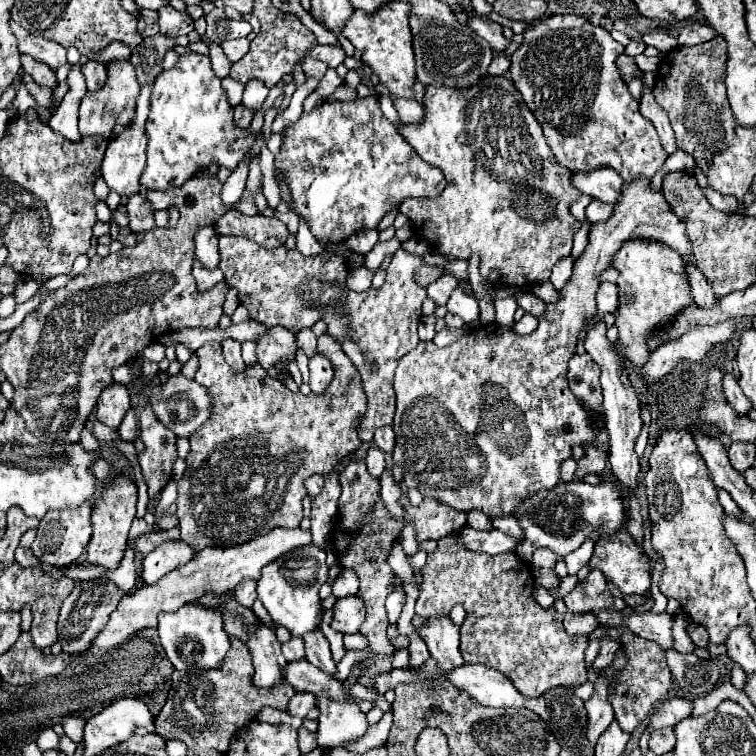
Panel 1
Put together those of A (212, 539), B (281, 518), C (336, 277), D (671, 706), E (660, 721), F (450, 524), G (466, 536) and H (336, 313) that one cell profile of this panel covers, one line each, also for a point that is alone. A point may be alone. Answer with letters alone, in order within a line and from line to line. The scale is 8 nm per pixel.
A B
C H
D E
F
G

